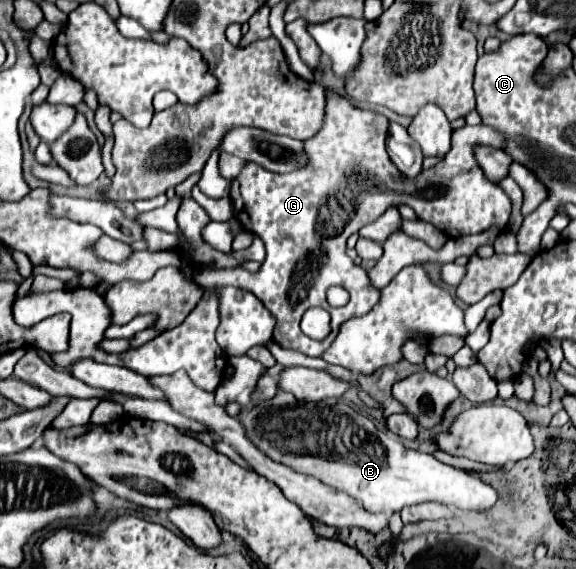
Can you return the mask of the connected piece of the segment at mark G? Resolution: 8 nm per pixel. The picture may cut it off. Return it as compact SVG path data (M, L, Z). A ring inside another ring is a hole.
M329 91L325 97L323 127L317 135L303 141L303 151L307 155L305 167L279 175L261 169L255 163L245 163L237 179L231 183L231 201L237 219L243 219L245 229L259 229L259 237L265 237L267 257L259 273L253 275L241 267L235 271L200 268L195 281L211 289L217 287L217 283L231 283L249 289L277 319L273 331L275 343L317 357L333 343L341 323L365 315L379 301L379 289L371 285L367 271L357 267L345 255L345 243L351 233L373 223L389 207L409 205L421 221L433 223L451 239L483 233L491 227L499 227L499 231L509 227L511 199L499 185L487 181L471 151L475 143L503 149L505 141L499 131L493 131L487 125L467 125L457 129L451 139L451 151L445 159L439 165L421 171L415 179L401 175L391 163L385 149L387 131L387 117L369 109L353 107L345 97ZM331 285L341 285L349 291L351 299L345 307L335 309L327 303L327 289ZM309 307L323 307L331 313L331 335L323 341L309 339L299 329L299 321Z

